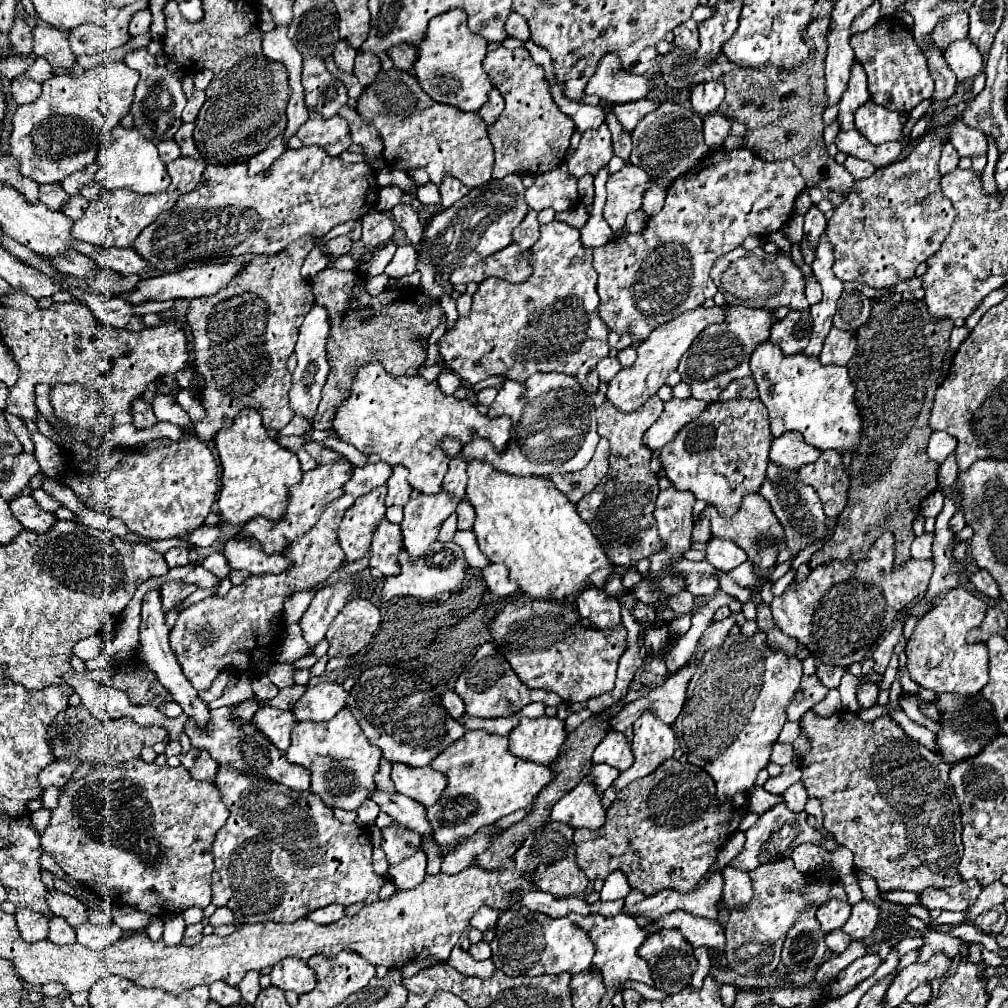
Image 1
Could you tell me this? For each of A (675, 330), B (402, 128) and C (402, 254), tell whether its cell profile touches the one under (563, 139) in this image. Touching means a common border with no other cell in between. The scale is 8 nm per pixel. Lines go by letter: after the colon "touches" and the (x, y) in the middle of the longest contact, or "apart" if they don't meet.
A: apart
B: touches (493, 151)
C: apart

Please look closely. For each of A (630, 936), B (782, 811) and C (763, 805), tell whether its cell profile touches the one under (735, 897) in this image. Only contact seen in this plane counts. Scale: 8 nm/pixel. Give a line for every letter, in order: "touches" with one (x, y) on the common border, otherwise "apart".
A: apart
B: touches (738, 868)
C: apart

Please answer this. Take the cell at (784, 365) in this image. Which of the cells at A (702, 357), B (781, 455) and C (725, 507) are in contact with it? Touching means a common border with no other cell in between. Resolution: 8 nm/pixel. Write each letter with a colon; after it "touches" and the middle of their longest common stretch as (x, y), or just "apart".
A: touches (751, 355)
B: touches (802, 437)
C: touches (768, 416)

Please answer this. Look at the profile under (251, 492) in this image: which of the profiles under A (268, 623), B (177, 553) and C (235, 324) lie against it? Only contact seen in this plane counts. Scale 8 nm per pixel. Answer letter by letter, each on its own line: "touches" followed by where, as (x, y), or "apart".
A: apart
B: apart
C: touches (237, 415)

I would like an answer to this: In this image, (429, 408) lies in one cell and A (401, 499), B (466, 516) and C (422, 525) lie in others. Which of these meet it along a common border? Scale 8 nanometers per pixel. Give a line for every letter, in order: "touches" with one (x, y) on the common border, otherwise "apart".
A: touches (407, 475)
B: apart
C: touches (441, 485)

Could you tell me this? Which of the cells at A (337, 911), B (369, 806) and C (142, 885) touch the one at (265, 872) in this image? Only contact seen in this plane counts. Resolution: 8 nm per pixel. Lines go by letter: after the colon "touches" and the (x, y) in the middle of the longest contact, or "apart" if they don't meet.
A: touches (326, 906)
B: touches (361, 826)
C: touches (215, 837)

